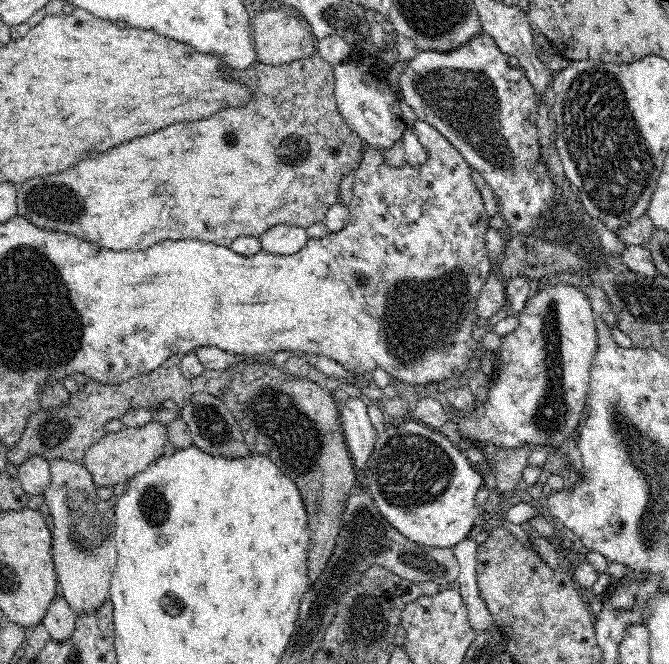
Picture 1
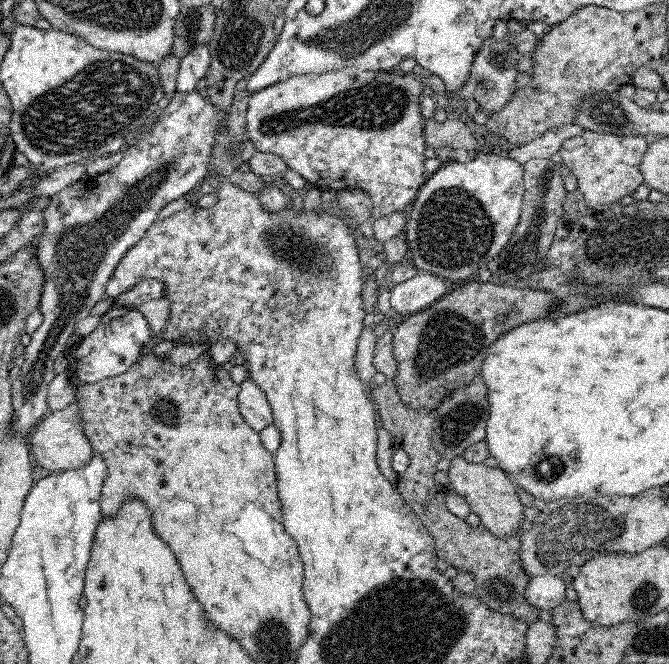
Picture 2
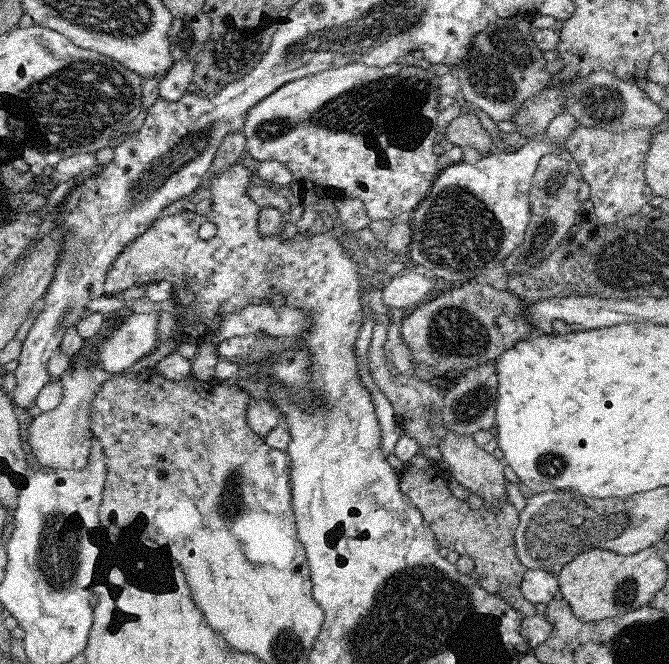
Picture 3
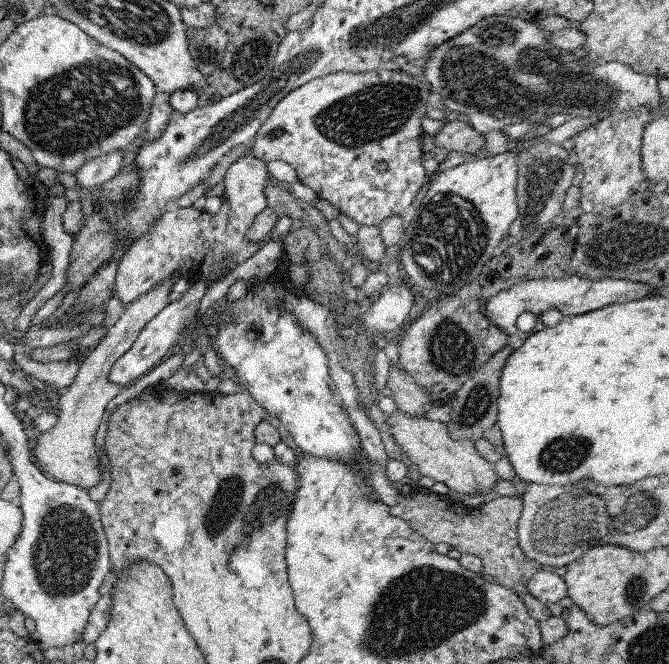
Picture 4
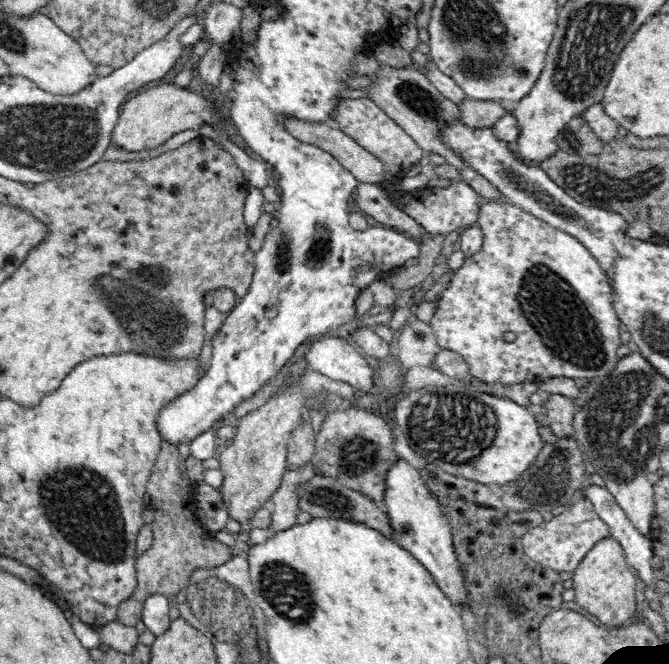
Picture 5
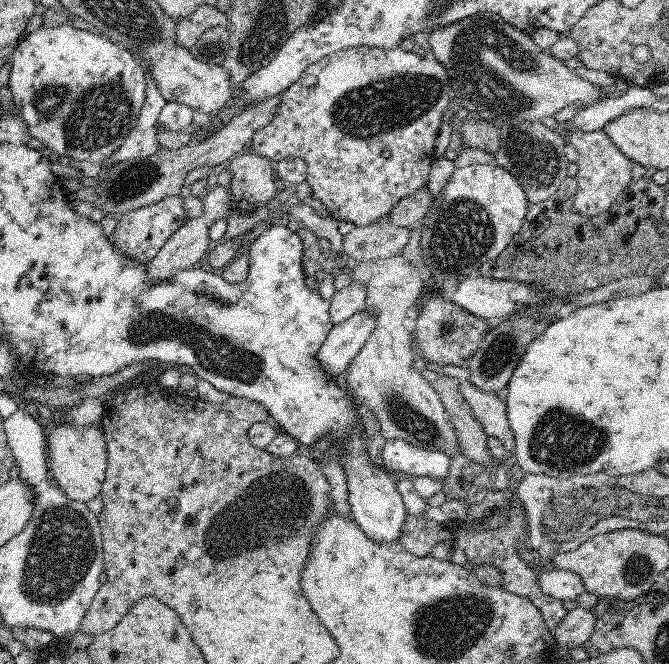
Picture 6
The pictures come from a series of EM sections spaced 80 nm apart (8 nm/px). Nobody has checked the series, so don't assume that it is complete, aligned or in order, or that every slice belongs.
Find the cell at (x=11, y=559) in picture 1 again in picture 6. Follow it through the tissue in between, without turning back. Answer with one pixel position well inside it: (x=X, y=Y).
(x=623, y=565)

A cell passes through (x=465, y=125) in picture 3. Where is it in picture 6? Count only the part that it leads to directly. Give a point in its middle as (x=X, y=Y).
(x=475, y=134)

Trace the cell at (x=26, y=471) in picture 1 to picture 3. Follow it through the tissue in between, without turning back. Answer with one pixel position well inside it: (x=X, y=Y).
(x=538, y=587)

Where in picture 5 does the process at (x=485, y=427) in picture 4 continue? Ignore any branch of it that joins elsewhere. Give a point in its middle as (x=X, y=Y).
(x=323, y=496)

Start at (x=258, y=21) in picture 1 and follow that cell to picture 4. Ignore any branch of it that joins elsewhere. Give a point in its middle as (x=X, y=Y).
(x=67, y=452)

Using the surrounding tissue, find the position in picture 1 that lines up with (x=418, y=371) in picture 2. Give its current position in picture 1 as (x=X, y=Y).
(x=279, y=405)

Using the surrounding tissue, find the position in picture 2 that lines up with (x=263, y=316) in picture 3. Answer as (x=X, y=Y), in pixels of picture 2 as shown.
(x=263, y=310)

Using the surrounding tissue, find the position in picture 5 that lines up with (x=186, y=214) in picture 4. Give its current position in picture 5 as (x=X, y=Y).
(x=409, y=155)

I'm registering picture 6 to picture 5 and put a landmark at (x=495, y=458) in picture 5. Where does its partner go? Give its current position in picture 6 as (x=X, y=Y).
(x=499, y=208)

